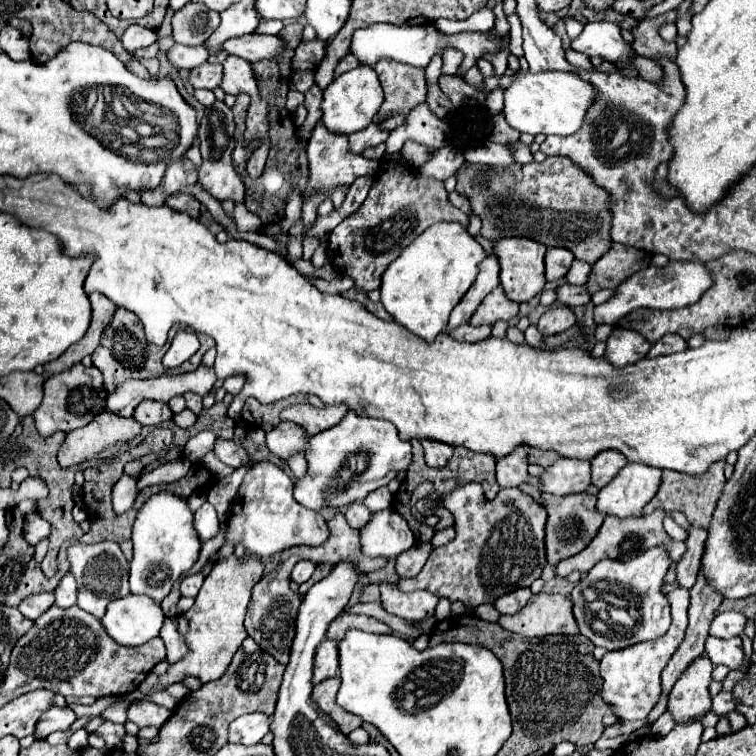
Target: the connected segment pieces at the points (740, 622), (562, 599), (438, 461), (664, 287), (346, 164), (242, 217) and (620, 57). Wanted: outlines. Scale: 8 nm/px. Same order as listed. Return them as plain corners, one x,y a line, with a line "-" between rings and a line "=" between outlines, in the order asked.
737,611
717,613
715,619
711,621
709,633
713,637
719,637
719,639
731,639
731,637
737,637
737,635
743,633
745,623
747,623
747,619
=
537,593
519,613
503,615
499,625
523,637
577,635
579,627
571,613
571,599
565,595
=
421,441
425,449
425,463
429,467
445,467
453,455
453,447
439,441
=
669,261
665,267
653,267
649,265
647,269
637,271
631,275
627,281
623,281
617,287
617,293
603,305
595,307
595,321
615,325
621,317
627,313
647,307
647,309
677,309
677,307
687,307
691,303
697,303
699,297
713,285
713,277
701,261
=
319,121
309,143
307,143
307,159
309,163
309,182
303,191
303,199
309,199
313,193
331,191
339,185
351,185
361,175
375,175
379,169
379,161
369,161
361,155
349,153
347,135
333,135
329,133
323,123
=
237,203
237,205
235,205
233,217
235,217
235,221
237,221
237,229
239,229
239,231
253,231
253,233
257,233
257,231
261,229
261,225
263,225
253,213
249,213
249,211
245,209
243,203
=
609,21
587,23
583,33
571,39
571,49
585,53
587,57
603,57
607,61
629,61
633,55
631,45
623,41
621,29

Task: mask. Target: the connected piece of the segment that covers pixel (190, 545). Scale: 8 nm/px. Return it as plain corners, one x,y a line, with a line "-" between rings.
155,493
149,501
145,501
133,523
131,541
131,593
147,595
157,603
161,603
171,593
173,583
195,565
201,551
201,541
197,537
197,531
193,529
193,511
189,509
185,499
175,497
173,493

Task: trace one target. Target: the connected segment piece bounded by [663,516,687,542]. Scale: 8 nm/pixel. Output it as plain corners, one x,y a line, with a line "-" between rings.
666,516
663,521
663,527
666,533
676,541
685,541
687,538
686,531
677,525
675,521
673,521
672,517

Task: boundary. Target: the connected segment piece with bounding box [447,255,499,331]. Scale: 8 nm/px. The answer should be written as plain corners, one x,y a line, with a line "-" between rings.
489,255
479,265
479,275
471,289
465,293
465,297
459,301
459,305
451,311
451,319
447,325
447,331
459,327
463,321
469,321
473,315
473,309
479,307
479,303
485,299
485,295
499,285
499,261
495,255

